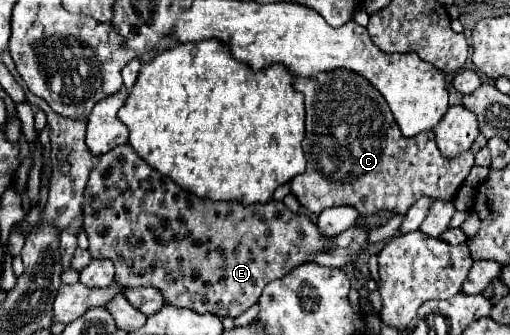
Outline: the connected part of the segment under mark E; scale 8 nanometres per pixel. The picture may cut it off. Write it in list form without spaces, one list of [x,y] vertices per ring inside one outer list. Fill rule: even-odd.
[[[121,145],[115,147],[113,151],[109,151],[107,155],[99,157],[97,167],[91,171],[91,177],[87,181],[85,187],[85,199],[83,199],[83,229],[89,237],[89,253],[93,259],[109,259],[115,265],[115,281],[121,283],[123,287],[155,287],[157,291],[161,291],[165,303],[175,305],[175,307],[189,307],[197,313],[213,313],[217,317],[237,317],[243,311],[247,311],[251,305],[255,305],[261,297],[261,291],[267,283],[281,279],[283,275],[287,275],[291,269],[295,269],[297,265],[313,259],[319,251],[325,251],[325,247],[329,245],[331,239],[323,239],[317,233],[317,227],[309,221],[309,217],[305,215],[297,215],[291,213],[283,203],[279,201],[269,201],[269,203],[255,203],[249,207],[239,205],[237,201],[207,201],[207,199],[199,199],[191,193],[187,193],[185,189],[181,189],[179,185],[173,183],[173,179],[161,175],[159,171],[155,171],[153,167],[149,167],[135,151],[131,145]]]

